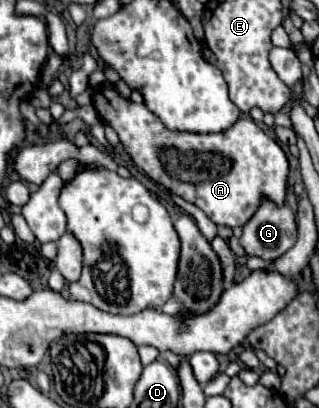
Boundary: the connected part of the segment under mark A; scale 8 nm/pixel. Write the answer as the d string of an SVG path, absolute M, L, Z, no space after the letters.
M115 87L95 89L93 105L101 119L113 125L137 167L141 167L153 181L201 207L213 223L227 225L231 229L243 227L243 223L261 207L263 199L273 201L277 207L285 205L289 177L287 155L275 139L265 135L265 131L253 123L253 119L241 117L235 125L221 133L199 135L169 131L145 105L121 99Z

